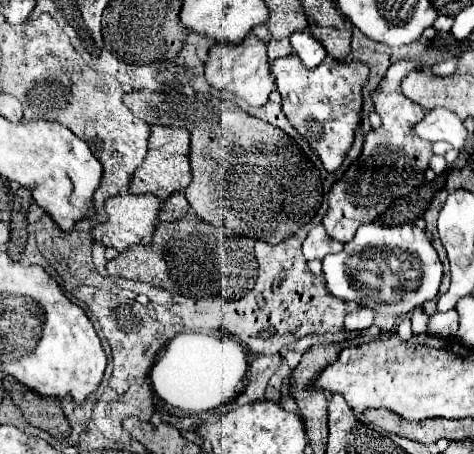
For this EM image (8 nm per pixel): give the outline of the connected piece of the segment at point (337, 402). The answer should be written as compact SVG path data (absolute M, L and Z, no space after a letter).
M333 394L331 402L328 402L328 429L329 429L329 416L333 416L333 420L343 420L343 416L355 416L351 412L350 406L347 404L345 399L339 394Z

